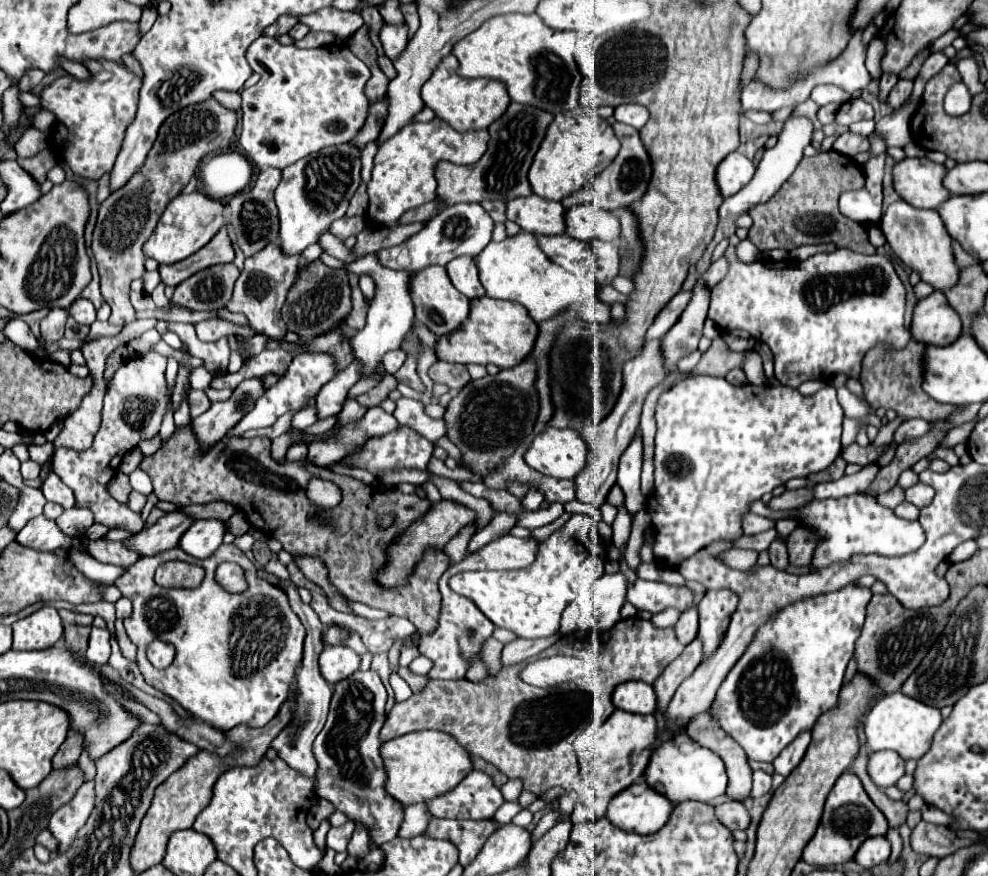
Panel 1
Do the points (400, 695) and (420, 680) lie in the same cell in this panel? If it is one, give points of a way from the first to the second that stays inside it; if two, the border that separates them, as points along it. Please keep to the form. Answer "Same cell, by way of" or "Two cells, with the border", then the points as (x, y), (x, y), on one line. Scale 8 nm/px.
Two cells, with the border (396, 672), (409, 684), (409, 687), (411, 687), (411, 689), (414, 692)

